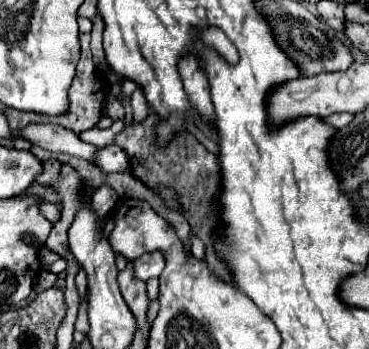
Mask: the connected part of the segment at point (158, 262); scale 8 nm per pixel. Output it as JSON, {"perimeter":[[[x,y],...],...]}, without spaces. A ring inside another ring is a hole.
{"perimeter":[[[161,252],[143,254],[141,258],[133,260],[133,276],[143,282],[147,282],[153,276],[159,276],[163,268],[165,268],[165,258],[161,256]]]}

